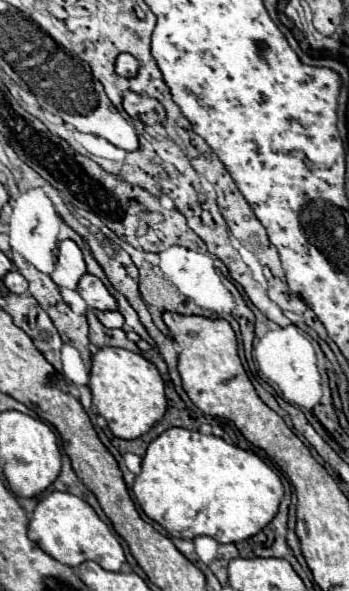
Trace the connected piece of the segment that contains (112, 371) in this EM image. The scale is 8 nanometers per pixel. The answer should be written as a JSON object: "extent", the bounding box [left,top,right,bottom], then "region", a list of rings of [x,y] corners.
{"extent":[90,347,166,439],"region":[[[104,347],[92,357],[90,383],[92,403],[98,413],[106,419],[114,437],[120,439],[138,439],[150,431],[150,427],[160,421],[166,413],[166,397],[164,397],[164,381],[158,369],[146,361],[142,355],[118,349]]]}

